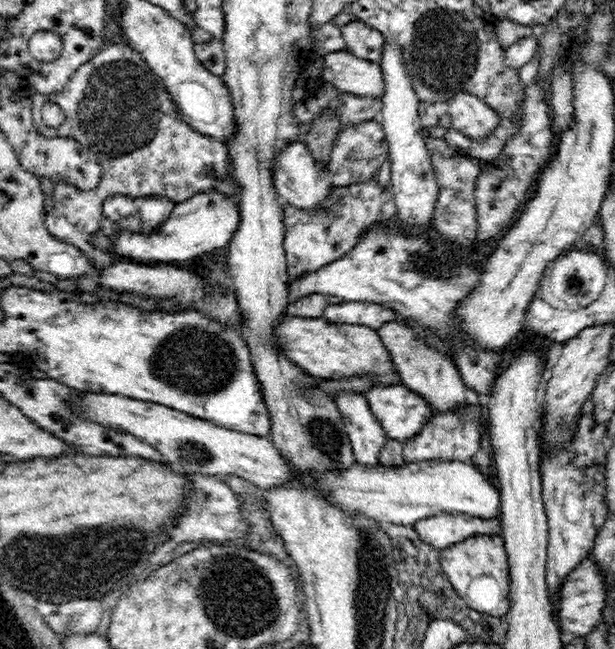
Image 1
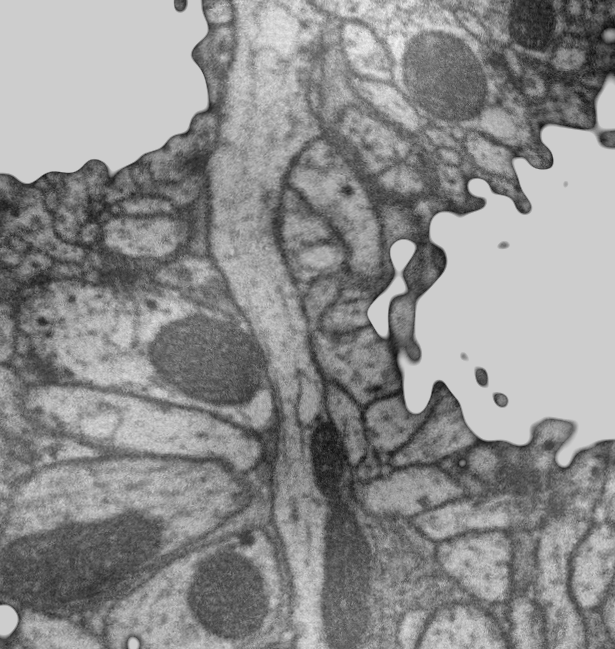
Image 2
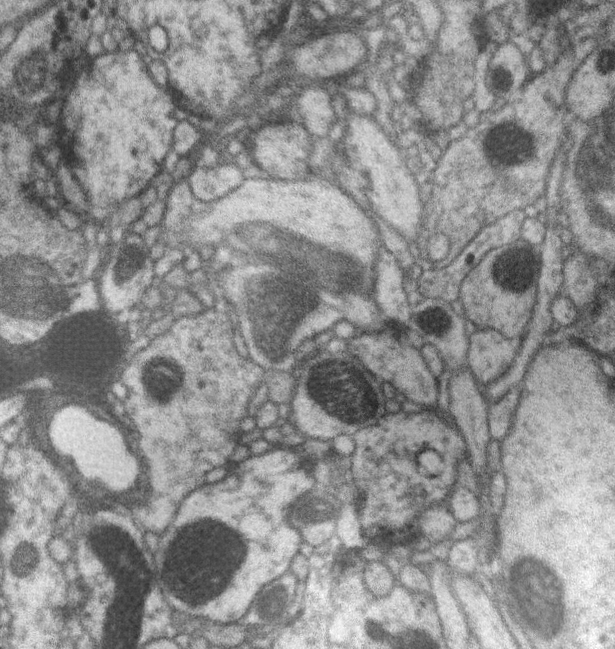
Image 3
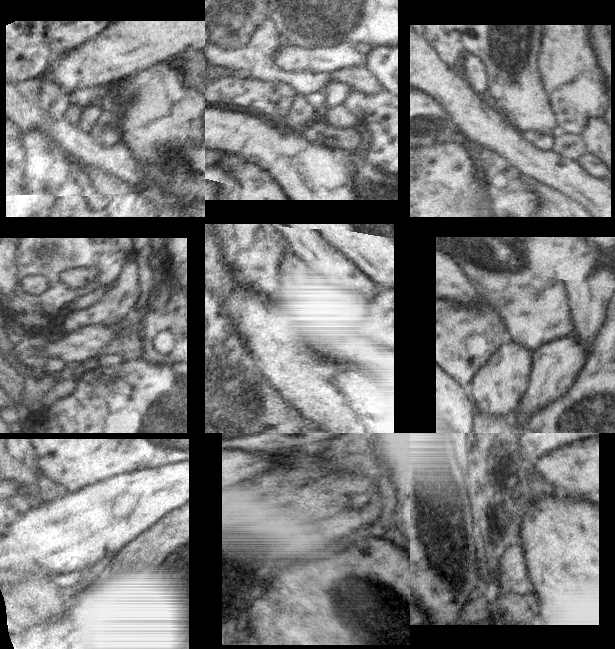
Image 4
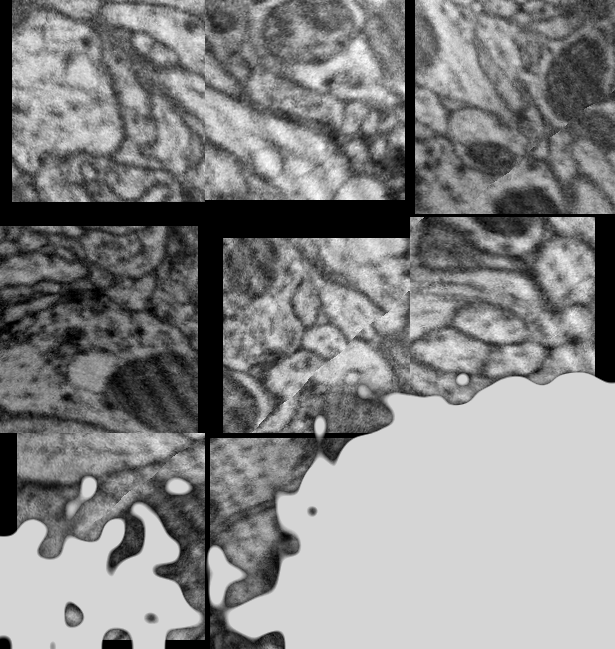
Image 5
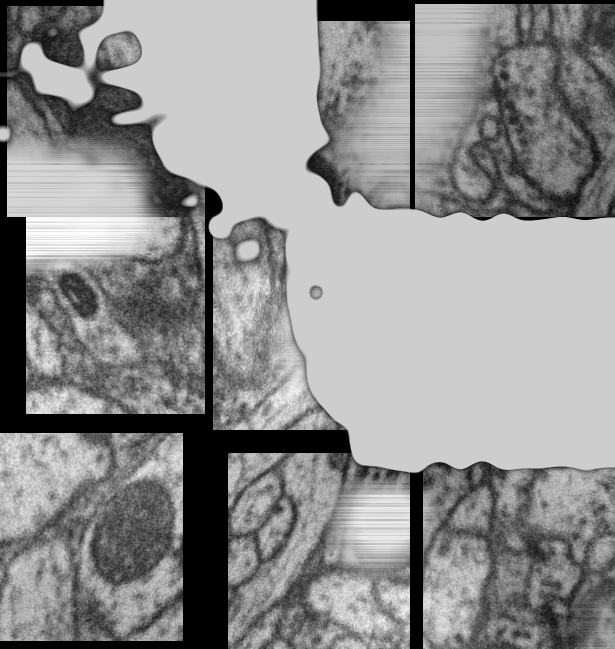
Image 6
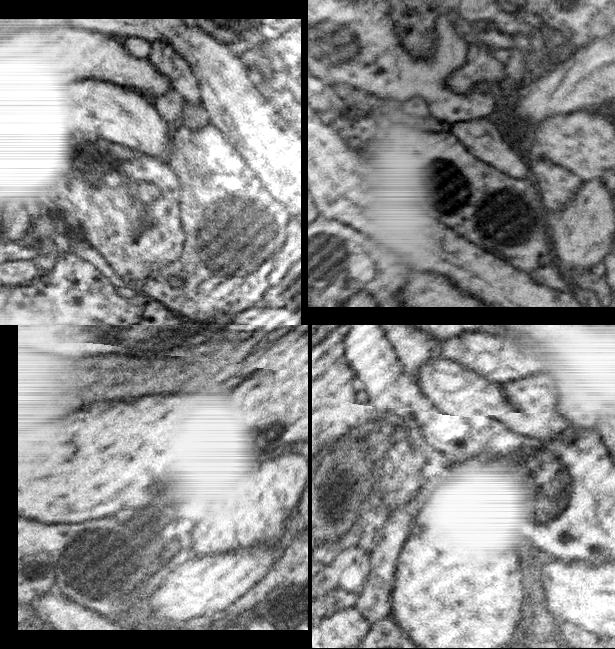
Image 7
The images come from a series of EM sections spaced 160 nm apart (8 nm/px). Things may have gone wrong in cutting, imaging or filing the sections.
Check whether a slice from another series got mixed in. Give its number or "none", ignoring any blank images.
3

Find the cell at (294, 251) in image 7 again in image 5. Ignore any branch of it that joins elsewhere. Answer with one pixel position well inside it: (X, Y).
(306, 301)

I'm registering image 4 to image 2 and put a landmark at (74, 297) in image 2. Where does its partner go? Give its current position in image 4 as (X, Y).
(73, 418)

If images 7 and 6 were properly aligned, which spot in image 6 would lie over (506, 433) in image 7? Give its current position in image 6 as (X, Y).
(176, 502)

